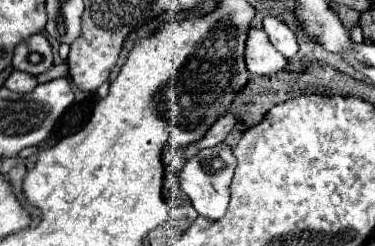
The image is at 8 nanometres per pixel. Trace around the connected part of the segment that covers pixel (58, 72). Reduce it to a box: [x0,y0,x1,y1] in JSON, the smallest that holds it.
[37,62,67,84]

